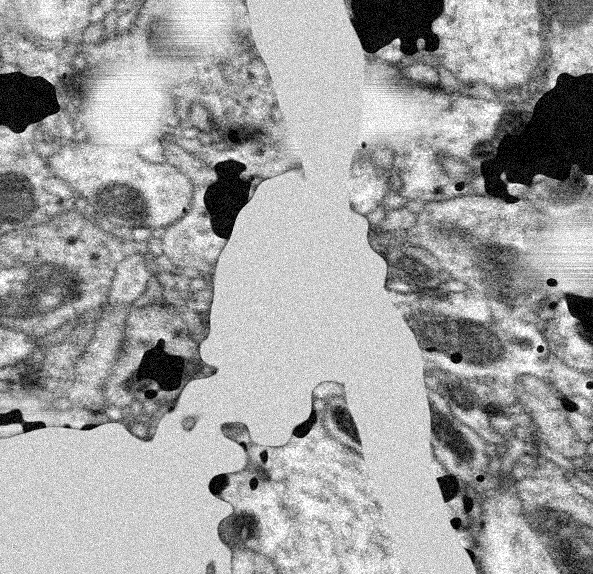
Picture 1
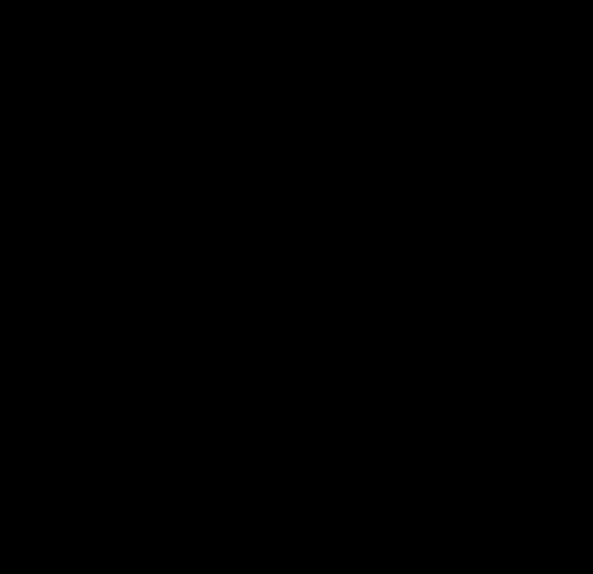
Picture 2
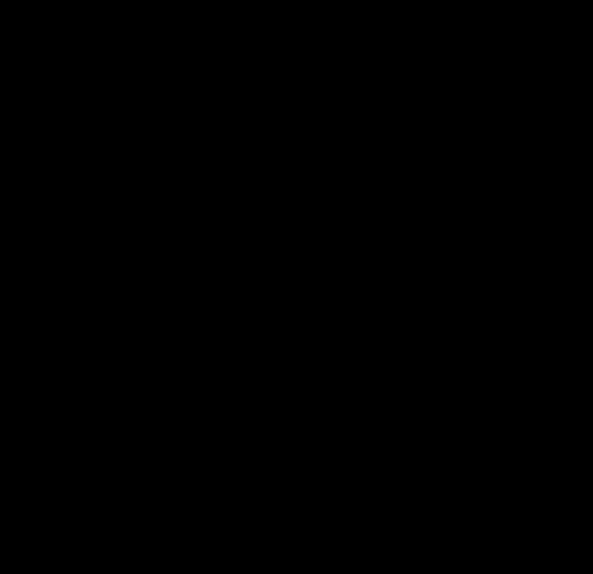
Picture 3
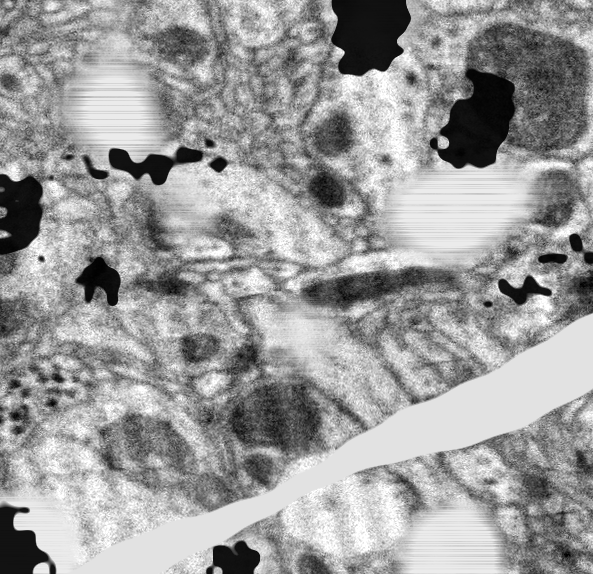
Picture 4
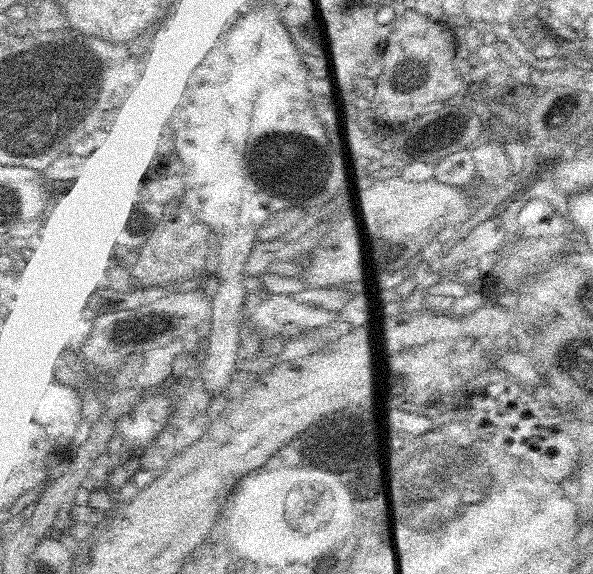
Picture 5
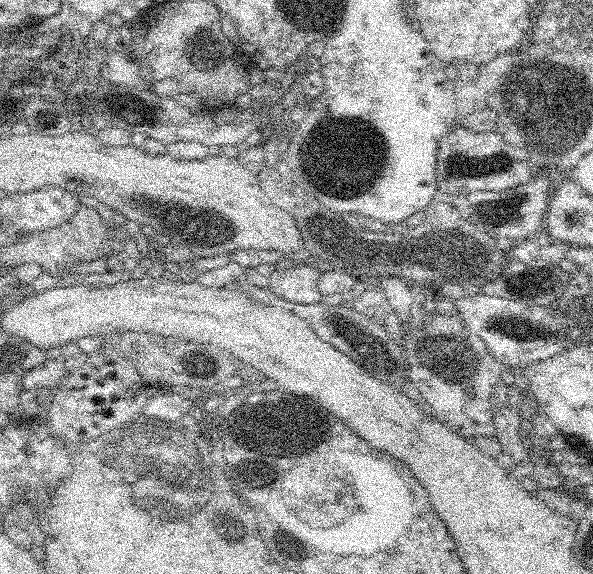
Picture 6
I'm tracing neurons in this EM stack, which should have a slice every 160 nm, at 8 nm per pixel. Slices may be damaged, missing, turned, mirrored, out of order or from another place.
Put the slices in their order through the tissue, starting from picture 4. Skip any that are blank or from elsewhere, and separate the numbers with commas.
4, 5, 6, 1

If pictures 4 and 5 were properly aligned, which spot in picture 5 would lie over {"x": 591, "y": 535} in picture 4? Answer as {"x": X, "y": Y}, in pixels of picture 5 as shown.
{"x": 55, "y": 532}

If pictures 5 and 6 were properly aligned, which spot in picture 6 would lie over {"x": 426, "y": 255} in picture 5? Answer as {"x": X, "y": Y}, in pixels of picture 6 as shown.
{"x": 169, "y": 238}

